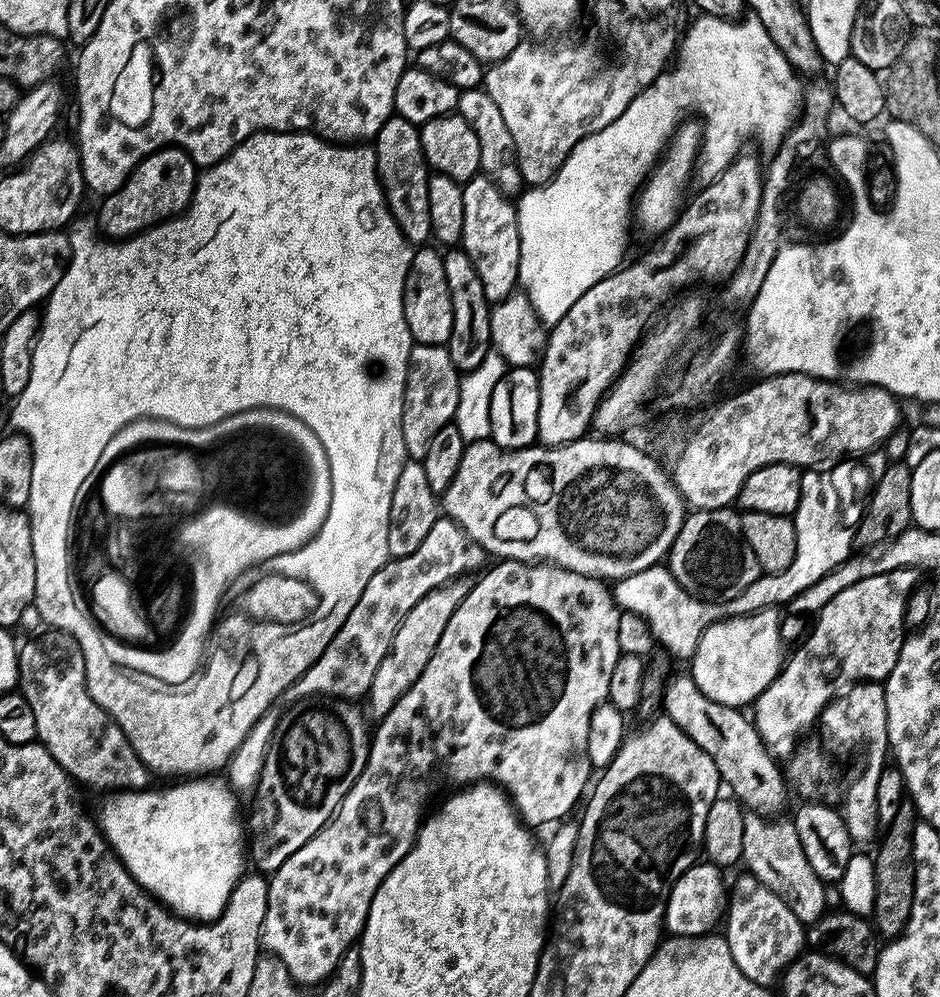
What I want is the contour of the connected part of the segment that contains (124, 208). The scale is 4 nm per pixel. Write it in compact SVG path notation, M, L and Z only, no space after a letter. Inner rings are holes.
M159 148L150 153L142 162L138 162L138 166L124 179L123 186L117 192L109 192L101 199L104 201L100 204L99 231L108 238L127 238L138 232L145 232L147 228L161 224L163 220L180 215L192 201L197 175L198 166L189 158L188 153L180 148Z

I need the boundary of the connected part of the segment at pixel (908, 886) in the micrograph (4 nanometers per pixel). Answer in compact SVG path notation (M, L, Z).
M905 806L887 825L888 833L879 841L880 849L874 852L877 896L874 927L881 937L895 938L903 932L910 918L916 885L916 863L914 862L914 826L918 823L915 807Z

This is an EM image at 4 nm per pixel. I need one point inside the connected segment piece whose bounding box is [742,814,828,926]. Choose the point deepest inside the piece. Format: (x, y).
(772, 849)

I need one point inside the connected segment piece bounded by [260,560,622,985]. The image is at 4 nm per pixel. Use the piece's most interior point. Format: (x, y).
(507, 696)

